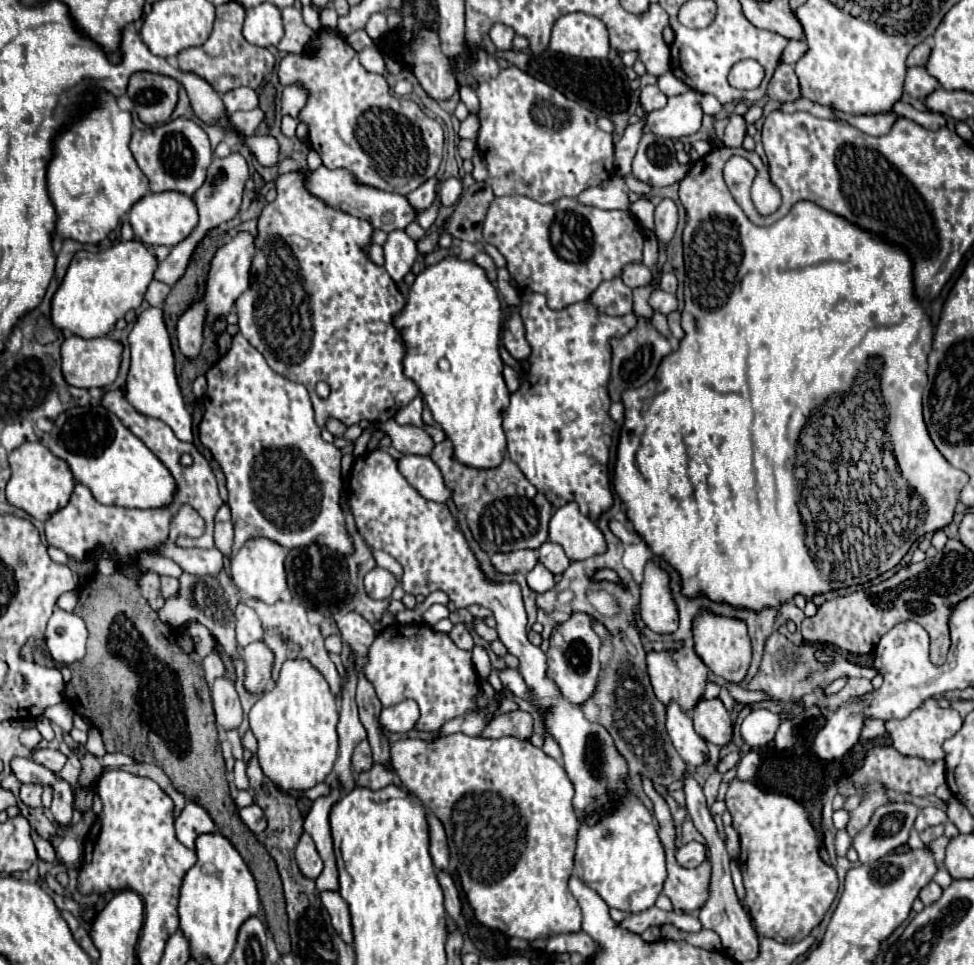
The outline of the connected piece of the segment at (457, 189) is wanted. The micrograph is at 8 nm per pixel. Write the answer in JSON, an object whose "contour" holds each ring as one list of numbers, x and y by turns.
{"contour":[[455,178,445,180,443,182,443,190,441,190,441,202,443,202,443,206,453,206,459,200,461,192,463,192,463,184,459,180,455,180]]}

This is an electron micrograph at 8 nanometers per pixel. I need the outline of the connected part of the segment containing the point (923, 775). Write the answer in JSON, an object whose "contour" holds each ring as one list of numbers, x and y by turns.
{"contour":[[881,746,881,748,873,748,873,750,867,752,865,764,851,778,853,778,853,782,857,786,863,786,867,790,863,802,851,812,851,820,849,820,847,828,845,828,847,834,853,838,853,836,857,836,869,824,869,818,873,816,873,812,879,806,883,806,883,804,889,802,889,798,881,790,881,784,885,784,889,788,895,788,895,790,901,790,901,792,909,792,913,796,935,794,937,786,941,786,945,782,945,762,943,760,925,762,921,758,909,758,909,756,899,754,893,746]]}

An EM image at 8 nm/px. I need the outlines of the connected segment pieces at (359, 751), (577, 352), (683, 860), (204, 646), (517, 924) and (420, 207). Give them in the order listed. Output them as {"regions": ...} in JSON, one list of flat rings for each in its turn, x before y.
{"regions":[[[359,742,353,750,353,770,359,774,363,770,369,770,373,764,373,758,371,758,371,748,369,748,369,742]],[[523,294,521,296,521,308,519,308,519,314,521,314,521,320,525,324,525,336,527,336,527,342,531,344,531,356,529,356,529,372,525,374,521,386,517,392,511,394,511,404,509,408,505,410,503,414,503,430,505,430,505,436,507,436,507,452,511,456,511,460,523,470,525,478,541,492,545,494,545,498,553,504,553,506,565,506,569,502,577,502,579,508,581,508,581,514,585,516,599,516,603,510,607,510,611,504,613,504,613,494,611,494,611,484,609,484,609,448,611,448,611,442,613,442,613,430,615,430,615,422,611,420,609,416,609,406,611,406,611,400,609,400,609,394,607,394,607,384,609,384,609,374,611,374,611,338,621,338,625,336,637,322,637,316,631,312,631,314,625,314,625,316,605,316,605,314,599,314,591,304,589,300,585,302,577,302,577,304,571,304,563,310,551,310,545,302,545,298,541,294]],[[689,842,689,844,683,844,679,850,677,850,677,862,685,868,695,868,699,866,707,856,707,848,699,842]],[[189,622,189,628,187,628,189,636,195,640,195,652,205,658,207,654,215,652,215,638,211,636,211,632,203,626,203,624,197,624,197,622]],[[449,734,449,736,437,736,433,740,421,740,421,738,407,738,399,740,391,746,391,766,397,772,399,780,407,786,409,792,413,792,429,812,433,812,445,826,449,848,451,848,451,872,457,870,457,876,461,878,461,886,467,894,469,904,475,910,475,916,481,924,501,930,507,936,523,938,523,940,537,940,537,938,549,938,565,932,577,932,581,930,581,908,573,894,567,888,567,880,573,870,573,852,575,852,575,832,579,828,577,814,573,810,573,784,569,782,563,766,559,766,551,756,543,752,543,748,533,746,529,740,519,740,513,736,503,738,483,738,483,736,467,736,467,734]],[[435,178,427,180,425,184,421,184,417,190,407,194,409,204,413,206,413,210,417,210,417,214,421,214,423,210,427,210,435,198]]]}

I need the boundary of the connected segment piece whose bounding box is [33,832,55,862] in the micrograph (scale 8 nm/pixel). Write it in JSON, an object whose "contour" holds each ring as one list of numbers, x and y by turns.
{"contour":[[33,832,33,842,35,842,35,846,37,846,37,854,39,854,41,860,45,860,45,862,55,862,55,850,53,850,51,842,39,838,35,832]]}

